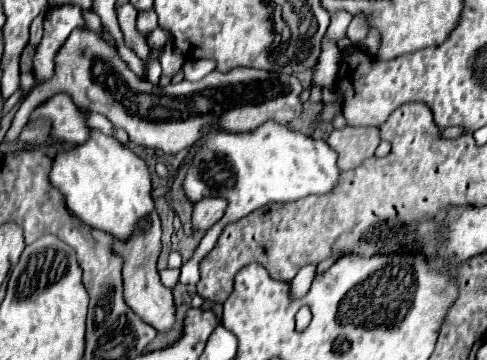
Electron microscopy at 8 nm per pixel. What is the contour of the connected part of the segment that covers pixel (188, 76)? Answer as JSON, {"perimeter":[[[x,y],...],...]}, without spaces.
{"perimeter":[[[187,60],[183,64],[183,74],[185,74],[185,80],[201,80],[203,76],[207,76],[209,72],[215,70],[215,62],[213,60]]]}

